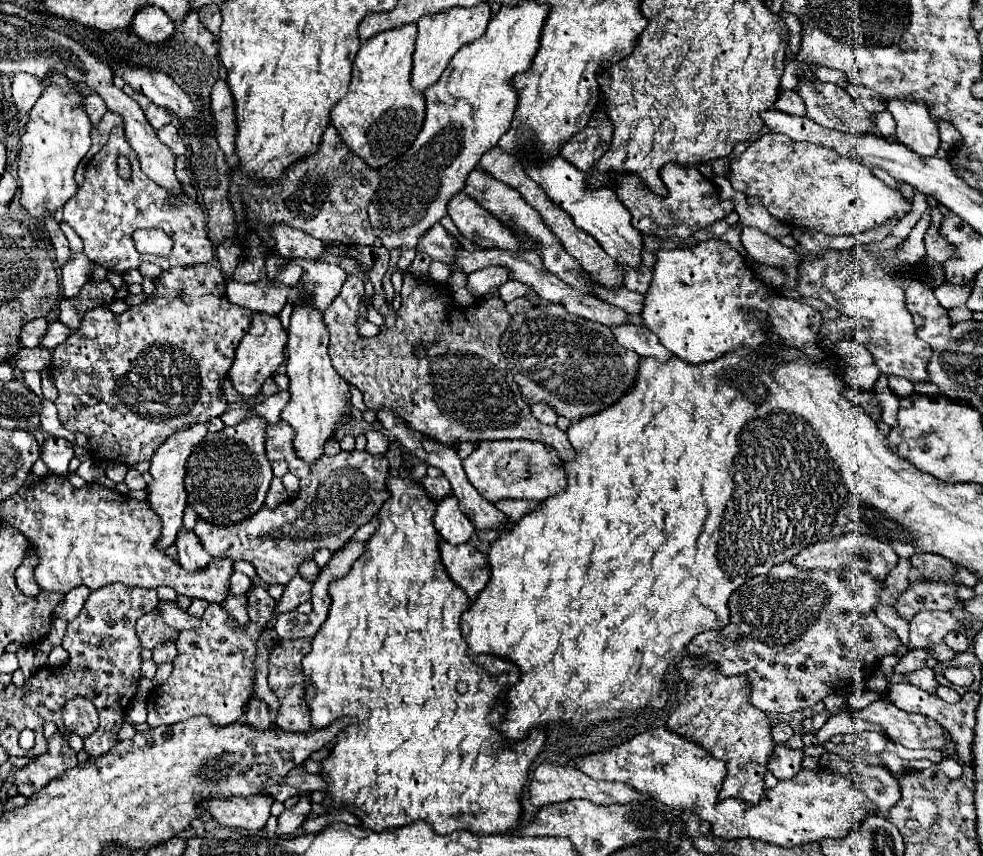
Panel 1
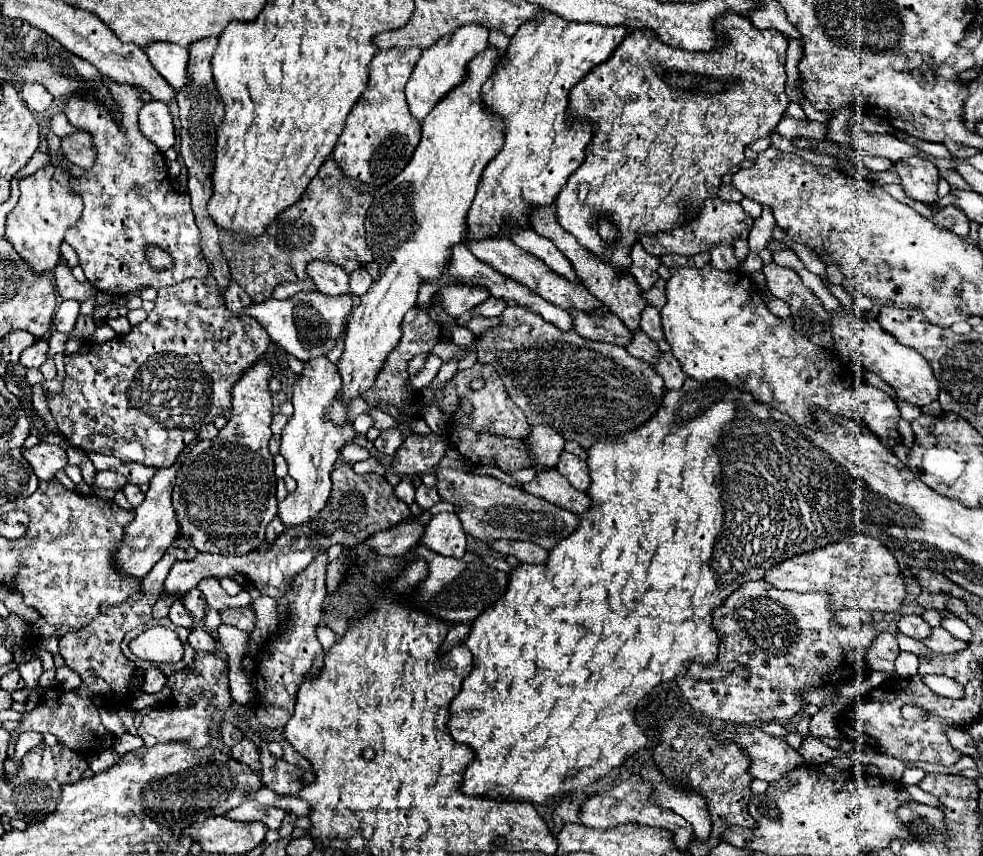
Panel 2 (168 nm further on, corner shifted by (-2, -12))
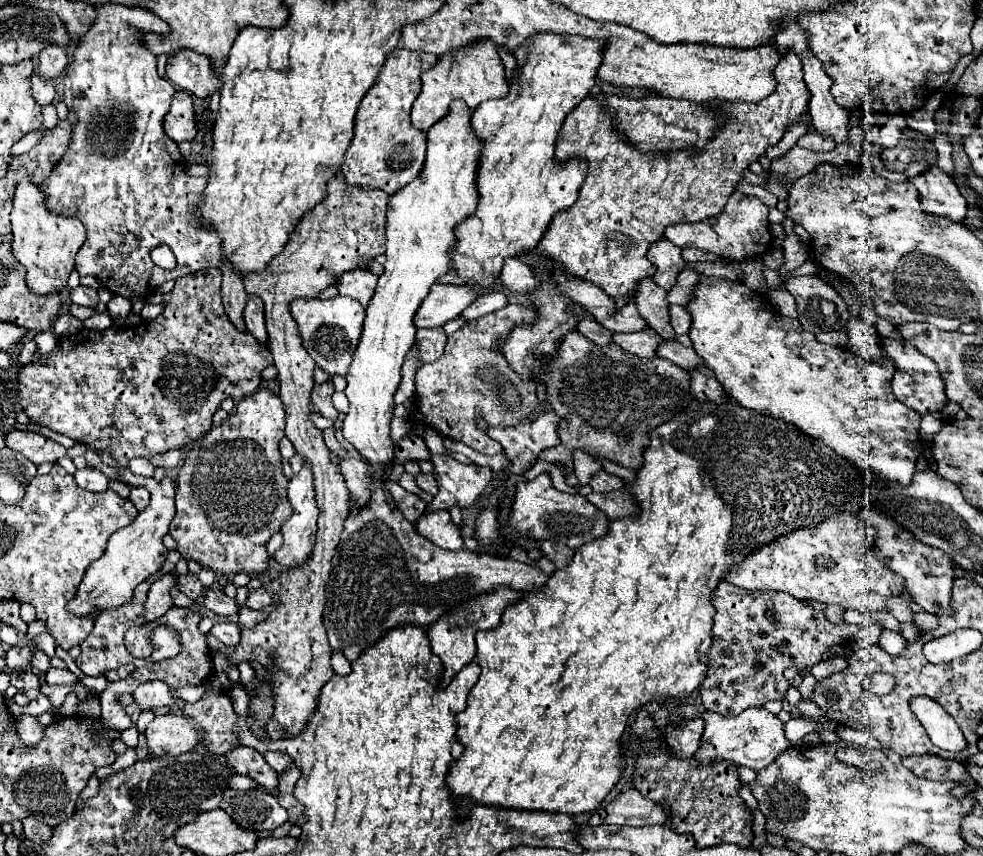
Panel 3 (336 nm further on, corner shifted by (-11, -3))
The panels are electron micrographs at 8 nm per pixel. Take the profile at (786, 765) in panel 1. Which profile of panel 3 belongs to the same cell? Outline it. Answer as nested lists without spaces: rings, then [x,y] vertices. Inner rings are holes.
[[[747,708],[737,716],[703,712],[701,718],[705,720],[705,730],[701,736],[701,746],[695,754],[705,764],[711,760],[731,760],[739,766],[747,766],[759,772],[773,764],[779,752],[785,752],[785,748],[791,746],[783,732],[783,722],[777,716],[769,714],[765,708]]]

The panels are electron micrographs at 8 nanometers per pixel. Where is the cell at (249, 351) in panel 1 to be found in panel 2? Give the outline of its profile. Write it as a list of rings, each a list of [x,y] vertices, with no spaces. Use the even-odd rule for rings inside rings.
[[[270,359],[250,367],[232,389],[232,411],[224,429],[210,443],[188,447],[182,455],[172,503],[178,517],[178,537],[192,541],[198,553],[246,555],[264,541],[266,527],[278,515],[274,461],[268,451],[272,437],[272,397],[268,379],[272,377]]]

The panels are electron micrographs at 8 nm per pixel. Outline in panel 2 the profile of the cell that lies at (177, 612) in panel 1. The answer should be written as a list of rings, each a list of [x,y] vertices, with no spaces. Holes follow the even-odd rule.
[[[198,627],[198,629],[194,629],[194,631],[190,633],[188,643],[190,643],[196,651],[204,651],[204,653],[214,653],[214,651],[218,649],[216,639],[214,639],[208,631],[204,631],[202,627]]]

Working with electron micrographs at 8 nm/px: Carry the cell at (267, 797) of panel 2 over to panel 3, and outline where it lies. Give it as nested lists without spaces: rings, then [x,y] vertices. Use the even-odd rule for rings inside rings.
[[[239,774],[231,778],[229,786],[235,788],[235,790],[255,790],[255,788],[259,788],[259,784],[255,784],[255,780],[247,780],[247,776],[239,776]]]

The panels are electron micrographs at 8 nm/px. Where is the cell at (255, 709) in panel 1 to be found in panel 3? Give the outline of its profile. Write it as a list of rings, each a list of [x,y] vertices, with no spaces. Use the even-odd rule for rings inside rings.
[[[237,746],[231,752],[227,752],[227,764],[233,766],[239,774],[245,774],[253,780],[257,780],[269,794],[279,794],[279,776],[277,772],[265,762],[263,754],[255,748]]]

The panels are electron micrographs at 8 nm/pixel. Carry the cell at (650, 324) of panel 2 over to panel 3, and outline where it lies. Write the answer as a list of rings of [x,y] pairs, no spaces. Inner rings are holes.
[[[669,306],[669,320],[677,334],[687,334],[687,330],[691,326],[691,318],[689,318],[685,306]]]

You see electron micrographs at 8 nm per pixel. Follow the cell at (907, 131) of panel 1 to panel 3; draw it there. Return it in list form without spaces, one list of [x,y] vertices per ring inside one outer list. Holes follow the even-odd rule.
[[[931,166],[919,176],[909,178],[909,182],[919,190],[925,212],[963,222],[967,214],[967,200],[961,196],[953,178],[947,176],[939,166]]]

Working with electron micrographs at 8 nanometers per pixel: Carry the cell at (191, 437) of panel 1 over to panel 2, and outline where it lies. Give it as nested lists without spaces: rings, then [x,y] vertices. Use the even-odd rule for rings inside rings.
[[[178,463],[154,473],[154,477],[150,479],[150,489],[146,493],[144,503],[134,509],[136,517],[124,527],[124,539],[118,543],[118,549],[114,551],[112,561],[114,561],[114,567],[128,577],[134,577],[134,579],[146,577],[150,569],[162,559],[166,549],[176,541],[178,523],[172,507],[172,487],[174,487],[176,471],[178,471]]]

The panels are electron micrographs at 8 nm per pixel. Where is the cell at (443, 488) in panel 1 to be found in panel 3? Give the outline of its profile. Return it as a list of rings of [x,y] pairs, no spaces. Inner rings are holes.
[[[419,474],[415,480],[417,480],[417,486],[419,486],[423,492],[427,492],[427,494],[431,494],[431,496],[437,494],[437,480],[435,480],[433,474]]]

